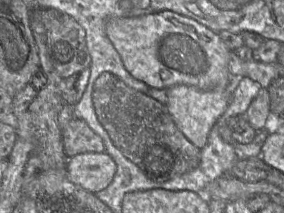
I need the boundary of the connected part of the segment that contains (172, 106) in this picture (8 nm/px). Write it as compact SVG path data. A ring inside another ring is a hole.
M232 82L228 87L207 90L189 85L174 85L167 90L166 107L177 127L196 147L202 149L207 144L212 128L229 105L232 96Z

